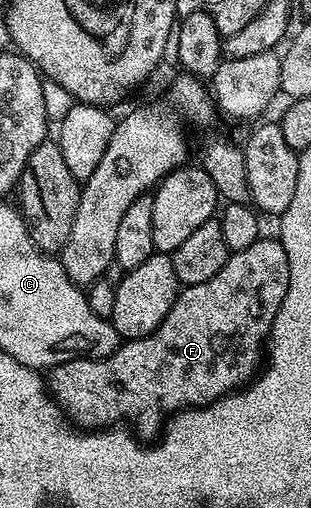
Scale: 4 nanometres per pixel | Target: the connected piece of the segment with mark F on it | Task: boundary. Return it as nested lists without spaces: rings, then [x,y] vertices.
[[[262,236],[258,238],[255,244],[251,244],[251,248],[232,251],[227,264],[223,264],[223,268],[219,268],[219,272],[215,272],[215,276],[211,276],[211,280],[203,280],[203,284],[184,287],[178,293],[171,312],[167,312],[163,324],[159,324],[159,328],[155,328],[155,332],[151,332],[142,338],[130,338],[122,341],[118,345],[117,351],[106,358],[79,358],[73,356],[68,360],[61,361],[58,366],[52,367],[47,374],[49,393],[53,395],[54,400],[57,401],[57,405],[61,407],[62,411],[78,427],[113,428],[118,424],[128,424],[135,431],[138,439],[156,439],[163,429],[163,419],[166,416],[172,415],[178,410],[187,410],[194,406],[205,406],[209,402],[214,402],[217,398],[222,398],[227,393],[236,392],[242,389],[258,373],[259,367],[263,362],[263,351],[267,346],[269,330],[273,327],[273,321],[279,312],[279,304],[283,304],[283,296],[287,296],[288,283],[289,261],[287,260],[287,252],[283,252],[283,244],[276,237],[268,238],[268,236]]]

